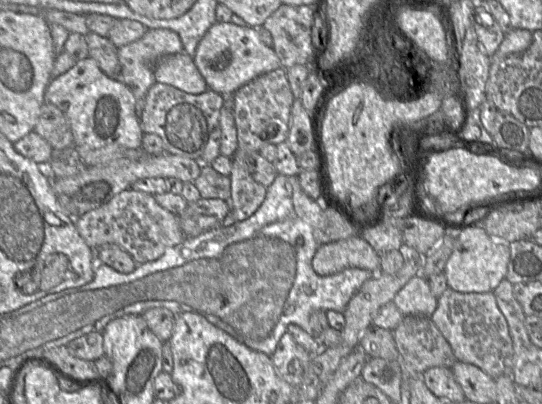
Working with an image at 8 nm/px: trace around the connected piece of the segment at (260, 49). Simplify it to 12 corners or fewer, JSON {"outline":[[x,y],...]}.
{"outline":[[213,24],[192,58],[231,97],[282,67],[256,28]]}

